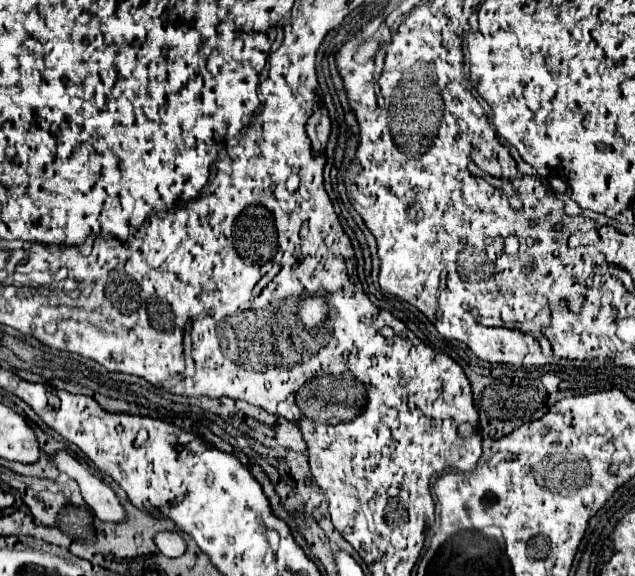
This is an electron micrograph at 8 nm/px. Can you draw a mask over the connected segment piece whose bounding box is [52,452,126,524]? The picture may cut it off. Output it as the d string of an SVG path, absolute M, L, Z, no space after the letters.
M58 452L52 460L56 462L56 466L62 472L66 472L70 478L76 480L76 484L80 486L82 498L84 498L86 506L90 508L90 512L94 514L94 518L98 518L102 522L114 522L114 524L124 522L124 518L126 518L124 508L108 484L104 484L100 478L96 478L92 472L88 472L80 462L76 462L66 452Z

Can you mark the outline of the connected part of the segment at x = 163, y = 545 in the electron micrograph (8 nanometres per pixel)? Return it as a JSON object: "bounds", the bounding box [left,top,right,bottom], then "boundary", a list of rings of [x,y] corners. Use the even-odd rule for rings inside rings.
{"bounds":[154,532,186,558],"boundary":[[[158,532],[154,536],[154,544],[164,556],[170,556],[170,558],[178,558],[186,552],[186,540],[176,532]]]}

